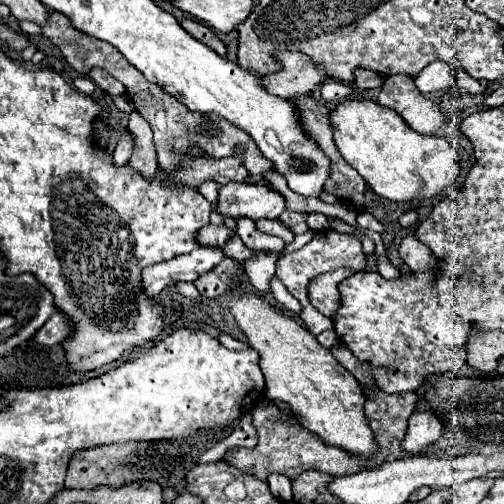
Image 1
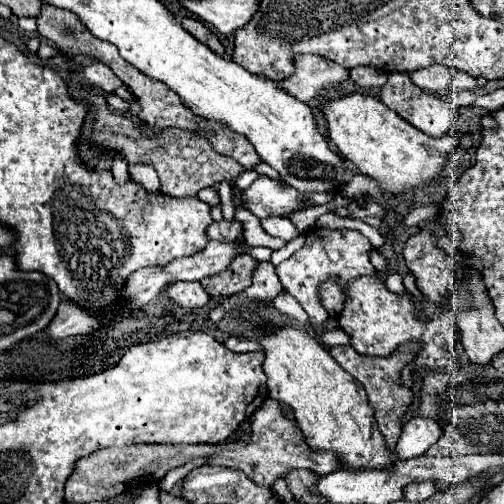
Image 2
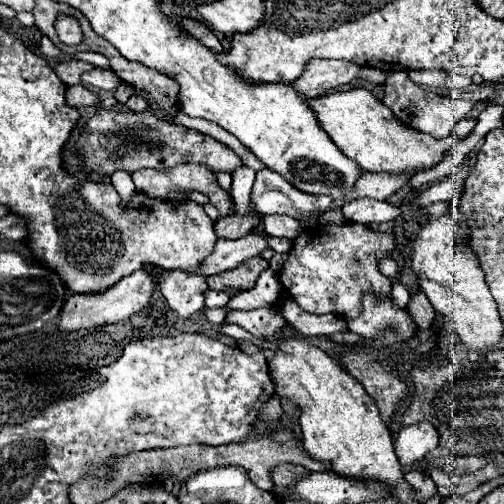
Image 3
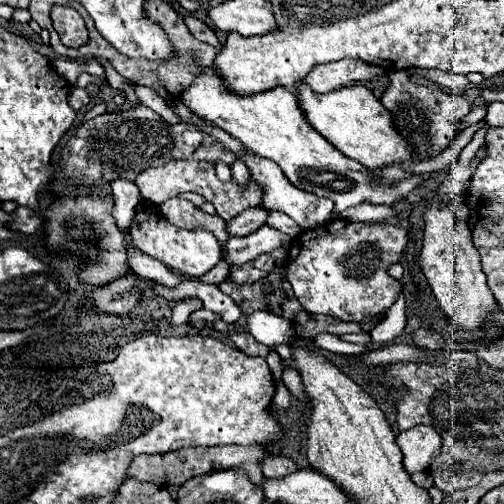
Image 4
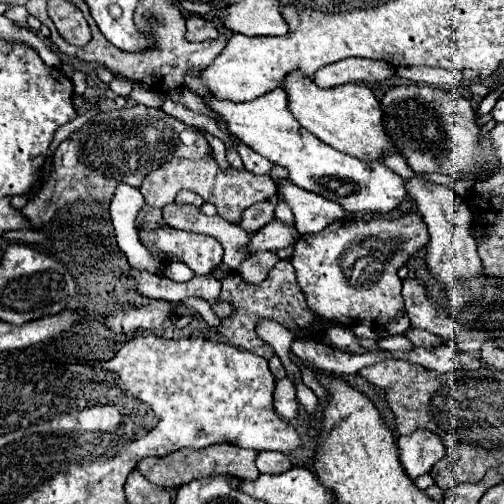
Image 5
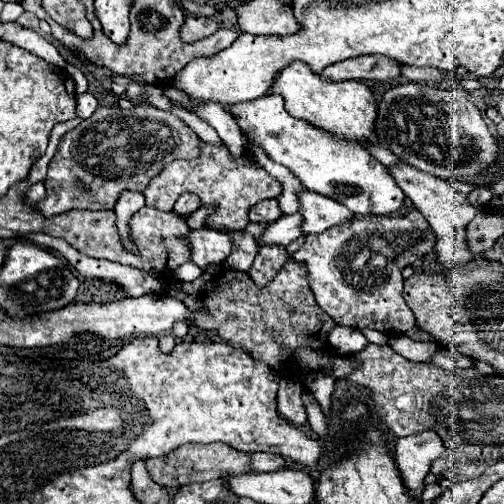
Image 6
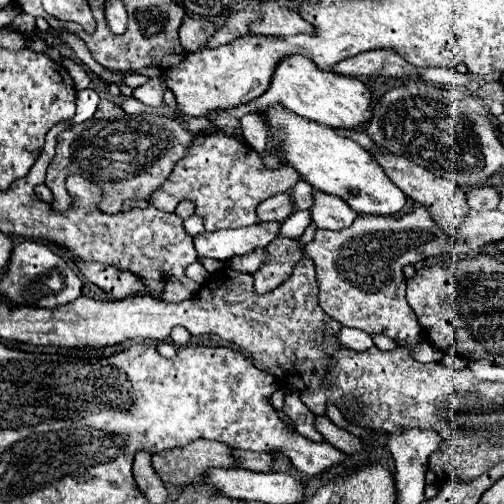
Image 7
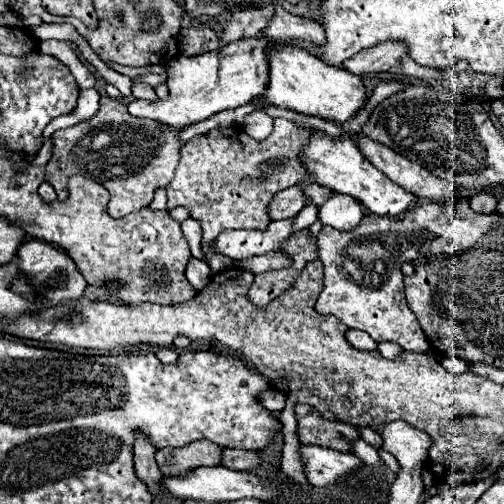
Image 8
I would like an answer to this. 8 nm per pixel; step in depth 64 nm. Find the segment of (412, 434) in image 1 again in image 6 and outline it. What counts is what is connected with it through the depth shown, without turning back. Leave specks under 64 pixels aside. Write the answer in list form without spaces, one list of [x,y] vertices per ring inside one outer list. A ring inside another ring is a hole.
[[[426,430],[420,434],[412,434],[408,438],[398,438],[394,460],[398,470],[408,486],[408,490],[420,498],[424,490],[424,476],[430,472],[430,466],[444,452],[444,444],[436,432]]]

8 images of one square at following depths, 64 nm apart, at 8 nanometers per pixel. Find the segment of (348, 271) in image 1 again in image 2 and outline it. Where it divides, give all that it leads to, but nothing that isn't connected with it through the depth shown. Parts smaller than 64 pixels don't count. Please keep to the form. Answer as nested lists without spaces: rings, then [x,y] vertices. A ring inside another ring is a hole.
[[[328,278],[324,284],[320,284],[320,304],[324,304],[330,316],[338,316],[342,312],[344,292],[338,286],[336,278]]]

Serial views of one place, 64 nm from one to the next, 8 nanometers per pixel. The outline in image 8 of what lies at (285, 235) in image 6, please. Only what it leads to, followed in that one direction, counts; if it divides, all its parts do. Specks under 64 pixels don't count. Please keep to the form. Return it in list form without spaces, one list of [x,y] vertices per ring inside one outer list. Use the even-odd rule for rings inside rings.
[[[306,204],[294,218],[292,218],[292,232],[300,232],[310,228],[310,224],[316,222],[316,208],[312,204]]]

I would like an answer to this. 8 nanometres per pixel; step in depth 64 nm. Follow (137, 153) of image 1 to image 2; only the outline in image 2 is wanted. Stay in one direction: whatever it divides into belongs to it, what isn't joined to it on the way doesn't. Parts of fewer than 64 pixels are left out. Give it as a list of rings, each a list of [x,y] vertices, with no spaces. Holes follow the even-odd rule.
[[[130,164],[128,172],[130,172],[130,178],[140,182],[146,190],[150,190],[150,192],[160,190],[160,182],[158,182],[158,174],[154,170],[154,166],[150,166],[150,164]]]

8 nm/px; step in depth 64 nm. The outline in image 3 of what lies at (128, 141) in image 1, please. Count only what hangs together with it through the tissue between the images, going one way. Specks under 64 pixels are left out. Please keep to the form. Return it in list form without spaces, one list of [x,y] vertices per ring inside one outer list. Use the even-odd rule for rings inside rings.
[[[116,170],[116,172],[110,176],[110,180],[112,180],[114,188],[118,190],[118,194],[120,194],[126,202],[128,202],[128,200],[130,200],[130,196],[136,192],[136,186],[132,184],[130,174],[128,174],[128,172],[124,172],[124,170]]]

